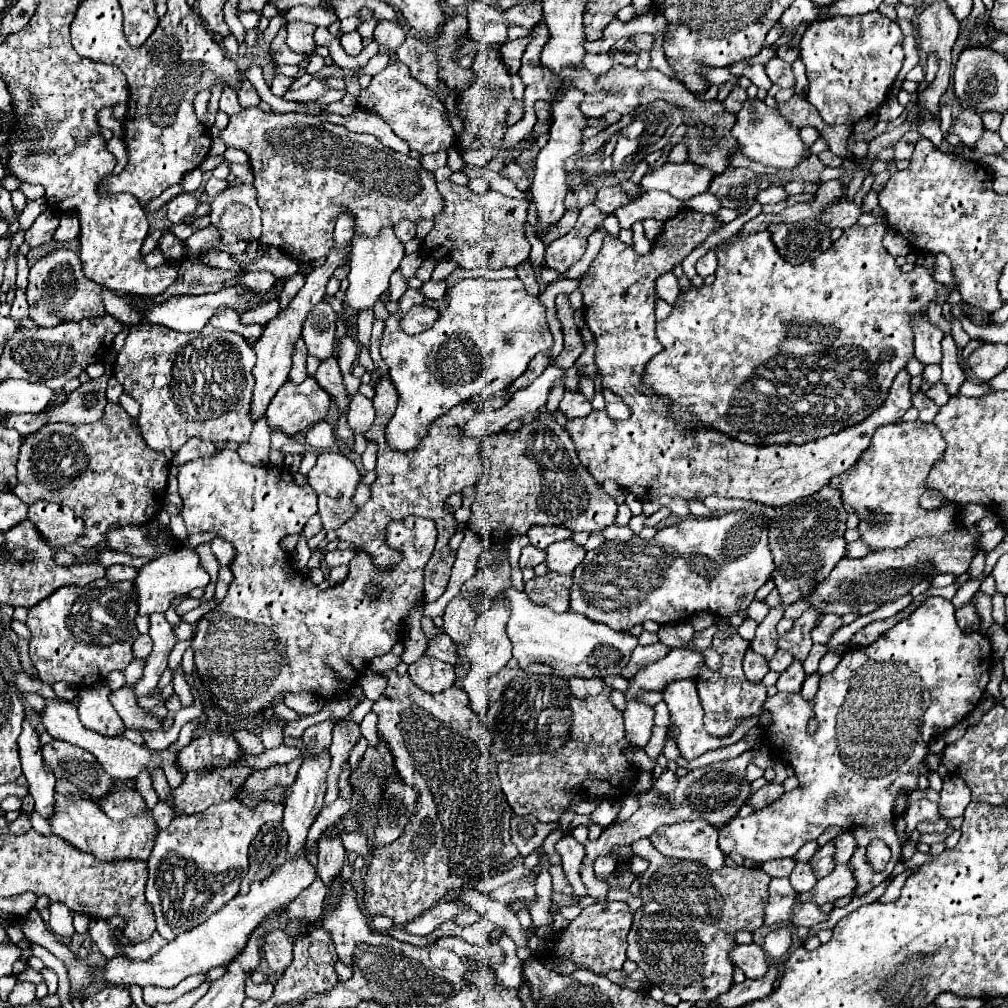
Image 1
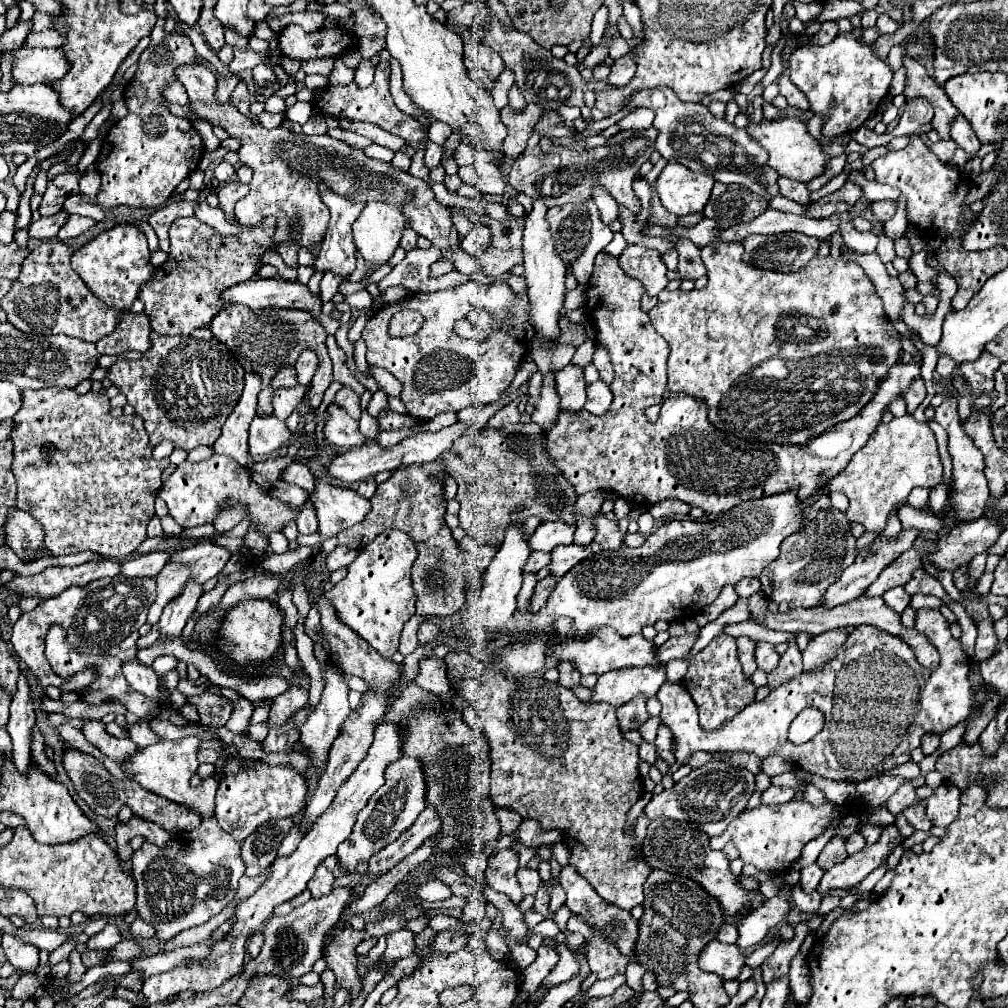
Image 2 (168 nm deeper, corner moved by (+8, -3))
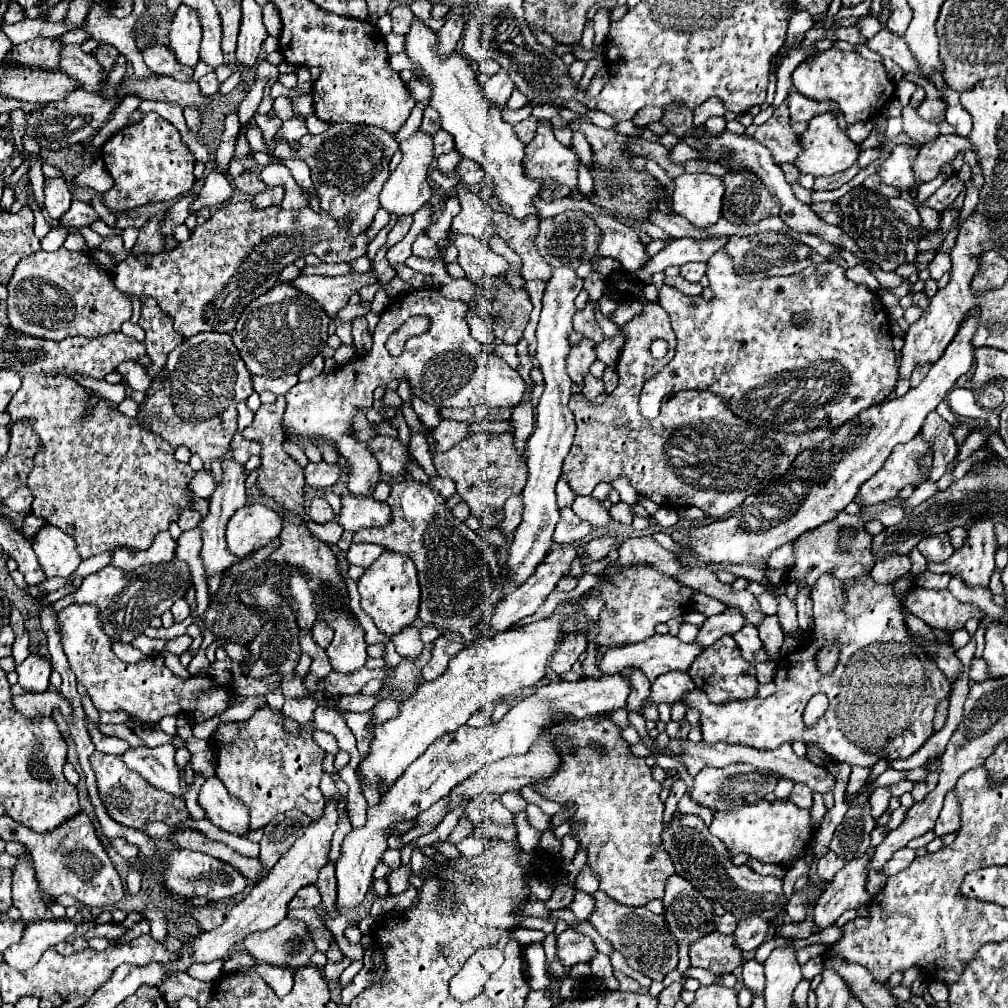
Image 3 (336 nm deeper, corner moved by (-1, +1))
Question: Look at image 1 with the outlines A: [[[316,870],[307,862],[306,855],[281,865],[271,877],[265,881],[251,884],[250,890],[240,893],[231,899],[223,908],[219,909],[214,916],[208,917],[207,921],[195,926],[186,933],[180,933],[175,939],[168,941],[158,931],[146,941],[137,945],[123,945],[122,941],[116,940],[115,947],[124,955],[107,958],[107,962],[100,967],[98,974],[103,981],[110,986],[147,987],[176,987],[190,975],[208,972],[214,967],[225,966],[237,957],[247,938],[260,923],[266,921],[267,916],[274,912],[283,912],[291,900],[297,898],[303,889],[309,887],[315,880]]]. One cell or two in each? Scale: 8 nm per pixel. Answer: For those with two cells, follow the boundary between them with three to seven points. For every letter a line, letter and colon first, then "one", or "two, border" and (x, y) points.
A: two, border (167, 942), (143, 960), (124, 955)

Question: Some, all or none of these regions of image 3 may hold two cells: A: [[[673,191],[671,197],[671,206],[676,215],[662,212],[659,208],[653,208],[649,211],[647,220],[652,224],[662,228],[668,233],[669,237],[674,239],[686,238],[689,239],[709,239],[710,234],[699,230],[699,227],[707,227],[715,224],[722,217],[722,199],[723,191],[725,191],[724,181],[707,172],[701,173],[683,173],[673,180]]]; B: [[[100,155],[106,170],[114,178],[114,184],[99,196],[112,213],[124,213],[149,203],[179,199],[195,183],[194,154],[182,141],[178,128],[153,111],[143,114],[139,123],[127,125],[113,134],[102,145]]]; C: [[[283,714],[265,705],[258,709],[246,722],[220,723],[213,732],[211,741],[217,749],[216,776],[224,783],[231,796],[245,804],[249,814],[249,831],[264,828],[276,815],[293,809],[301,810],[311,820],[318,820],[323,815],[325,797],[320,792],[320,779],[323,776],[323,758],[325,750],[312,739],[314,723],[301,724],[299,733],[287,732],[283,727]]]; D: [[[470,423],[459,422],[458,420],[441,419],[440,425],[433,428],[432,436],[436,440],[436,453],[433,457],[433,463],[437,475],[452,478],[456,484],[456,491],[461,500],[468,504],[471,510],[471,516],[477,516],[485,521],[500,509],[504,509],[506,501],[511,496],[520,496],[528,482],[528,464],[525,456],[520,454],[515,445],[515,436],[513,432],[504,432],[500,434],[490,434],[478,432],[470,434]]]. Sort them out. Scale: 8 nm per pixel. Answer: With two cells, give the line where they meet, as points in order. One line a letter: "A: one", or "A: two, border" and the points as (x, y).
A: two, border (676, 215), (682, 215), (698, 228)
B: one
C: one
D: two, border (469, 433), (450, 448), (436, 453)

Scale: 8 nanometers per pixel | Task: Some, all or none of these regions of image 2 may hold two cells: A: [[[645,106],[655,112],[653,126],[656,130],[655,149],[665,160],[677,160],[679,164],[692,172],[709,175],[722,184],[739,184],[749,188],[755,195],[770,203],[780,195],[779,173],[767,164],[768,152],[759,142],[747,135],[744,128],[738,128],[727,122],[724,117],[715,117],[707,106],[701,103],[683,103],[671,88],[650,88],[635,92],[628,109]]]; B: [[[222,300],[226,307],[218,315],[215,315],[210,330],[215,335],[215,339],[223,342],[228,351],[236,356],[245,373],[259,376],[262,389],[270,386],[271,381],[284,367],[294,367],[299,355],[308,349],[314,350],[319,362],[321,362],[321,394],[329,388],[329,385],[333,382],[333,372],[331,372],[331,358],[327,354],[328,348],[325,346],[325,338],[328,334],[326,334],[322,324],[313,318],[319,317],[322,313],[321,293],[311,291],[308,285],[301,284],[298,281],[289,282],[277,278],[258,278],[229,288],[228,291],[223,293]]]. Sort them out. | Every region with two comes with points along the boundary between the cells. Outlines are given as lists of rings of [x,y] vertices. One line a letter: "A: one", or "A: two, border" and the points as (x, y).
A: one
B: two, border (226, 305), (241, 303), (252, 309), (261, 307), (294, 307), (306, 310), (313, 316)

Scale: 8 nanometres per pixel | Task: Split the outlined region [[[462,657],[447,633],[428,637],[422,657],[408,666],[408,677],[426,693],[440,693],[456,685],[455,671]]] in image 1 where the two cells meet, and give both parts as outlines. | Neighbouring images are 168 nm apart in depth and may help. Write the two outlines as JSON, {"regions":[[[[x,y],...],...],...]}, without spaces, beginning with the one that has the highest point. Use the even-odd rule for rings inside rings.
{"regions":[[[[444,632],[435,635],[435,637],[428,637],[424,654],[435,657],[438,661],[449,663],[454,667],[459,667],[459,660],[462,661],[455,642]]],[[[423,654],[417,661],[408,665],[407,673],[413,683],[426,693],[440,693],[456,685],[458,677],[455,677],[457,667],[435,657]]]]}

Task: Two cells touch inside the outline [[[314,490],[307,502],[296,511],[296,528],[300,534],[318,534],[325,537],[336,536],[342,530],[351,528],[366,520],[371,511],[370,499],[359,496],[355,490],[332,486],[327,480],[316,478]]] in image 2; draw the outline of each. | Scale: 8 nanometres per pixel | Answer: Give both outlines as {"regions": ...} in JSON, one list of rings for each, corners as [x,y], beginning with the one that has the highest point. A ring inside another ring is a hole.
{"regions":[[[[322,478],[315,482],[309,499],[315,505],[318,534],[324,538],[336,536],[366,520],[372,508],[370,499],[359,496],[355,490],[332,486]]],[[[304,502],[300,509],[296,511],[296,528],[300,534],[314,534],[318,532],[318,519],[316,516],[315,505],[310,502]]]]}

